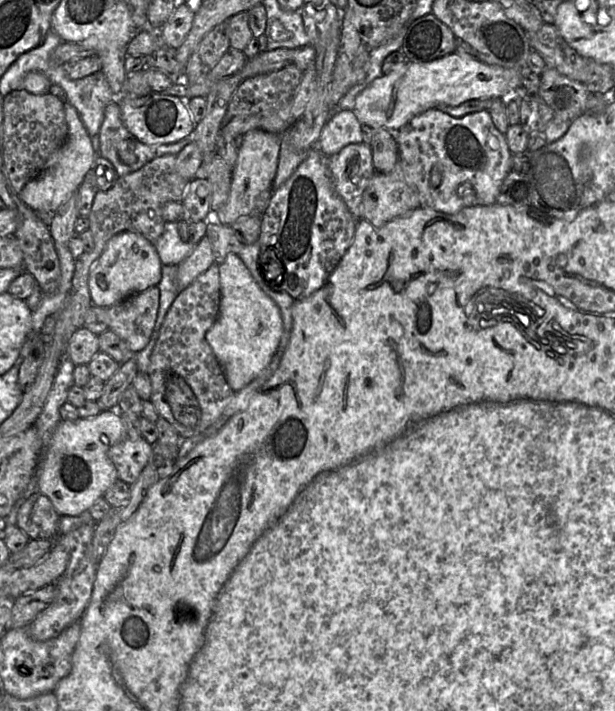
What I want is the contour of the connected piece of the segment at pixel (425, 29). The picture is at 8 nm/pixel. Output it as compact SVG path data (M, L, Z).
M429 13L409 25L400 51L410 62L429 62L454 53L455 47L451 29Z

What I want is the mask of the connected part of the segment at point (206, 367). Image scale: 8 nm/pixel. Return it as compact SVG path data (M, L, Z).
M213 263L175 298L162 322L158 339L151 353L147 371L152 385L150 401L159 416L172 424L181 438L196 436L211 426L234 396L234 391L228 385L222 368L206 341L206 333L218 317L219 305L219 266Z

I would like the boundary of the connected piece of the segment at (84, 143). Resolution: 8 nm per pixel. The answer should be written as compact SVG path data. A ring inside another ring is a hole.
M65 102L64 110L68 124L66 142L50 156L40 174L27 182L17 193L26 206L41 215L54 214L62 203L79 189L97 157L78 111L68 102Z

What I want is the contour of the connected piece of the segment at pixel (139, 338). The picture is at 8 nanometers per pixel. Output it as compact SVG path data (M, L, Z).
M156 285L106 308L108 330L124 340L133 353L143 350L150 340L159 308L159 295Z

